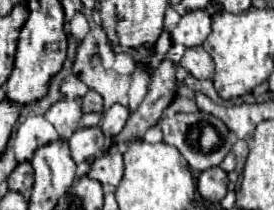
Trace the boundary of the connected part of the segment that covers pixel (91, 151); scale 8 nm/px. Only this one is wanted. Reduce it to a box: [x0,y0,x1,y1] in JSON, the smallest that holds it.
[70,127,104,163]

